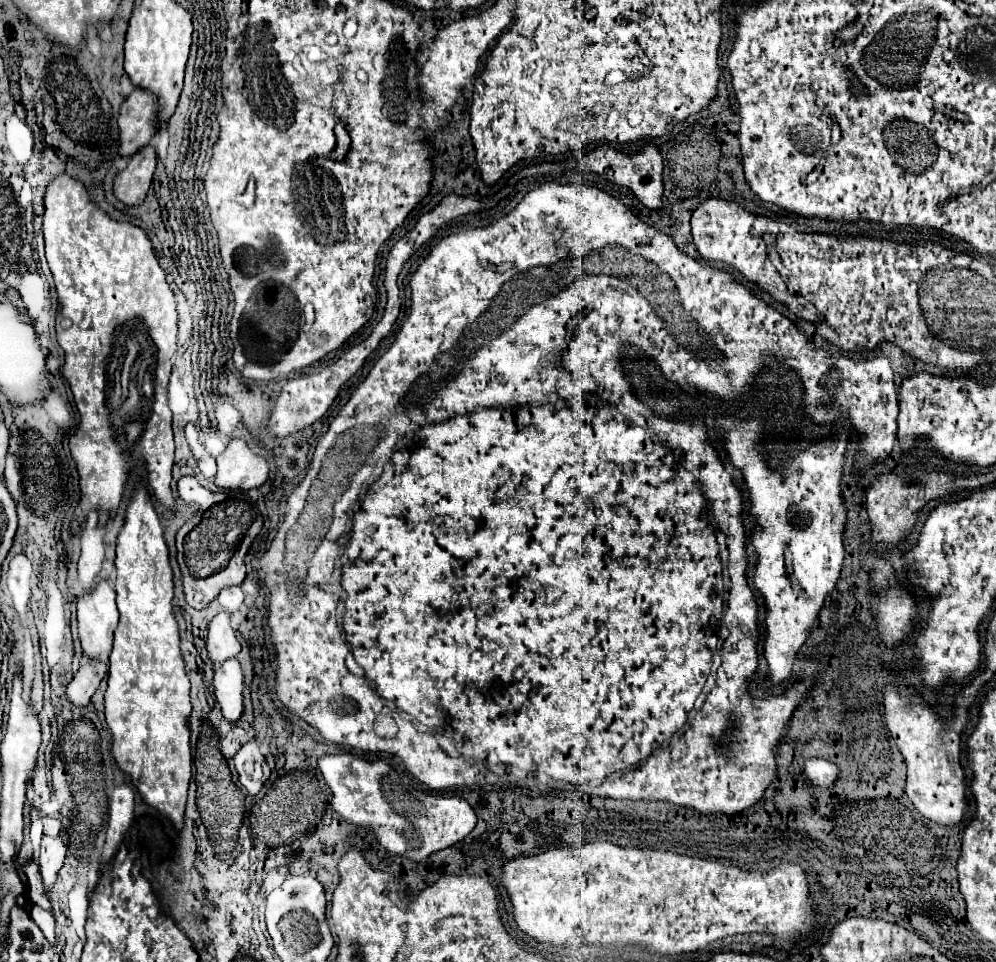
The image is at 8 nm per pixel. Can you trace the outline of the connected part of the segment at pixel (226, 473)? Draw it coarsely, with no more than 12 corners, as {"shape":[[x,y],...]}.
{"shape":[[234,438],[216,458],[216,484],[260,488],[266,458]]}

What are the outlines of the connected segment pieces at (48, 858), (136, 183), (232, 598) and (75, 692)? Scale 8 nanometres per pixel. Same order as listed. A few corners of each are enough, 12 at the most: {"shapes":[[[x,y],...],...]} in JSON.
{"shapes":[[[42,836],[38,860],[46,890],[64,866],[62,836]],[[144,146],[114,178],[126,206],[146,198],[156,170],[154,146]],[[228,586],[218,594],[226,612],[234,612],[244,602],[240,586]],[[80,660],[68,700],[84,708],[102,682],[102,660]]]}

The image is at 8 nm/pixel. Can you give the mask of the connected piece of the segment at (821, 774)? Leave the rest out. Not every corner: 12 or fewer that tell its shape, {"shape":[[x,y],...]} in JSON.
{"shape":[[824,758],[806,760],[804,774],[818,788],[834,788],[838,766]]}

